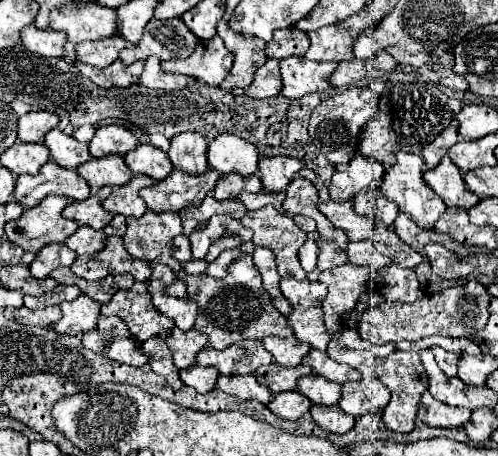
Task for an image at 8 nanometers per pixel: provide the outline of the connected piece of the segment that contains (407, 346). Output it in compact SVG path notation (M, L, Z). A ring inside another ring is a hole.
M430 336L418 341L418 343L398 343L400 351L418 351L432 346L439 346L446 351L461 355L479 355L482 353L480 347L471 338L448 338L443 336Z

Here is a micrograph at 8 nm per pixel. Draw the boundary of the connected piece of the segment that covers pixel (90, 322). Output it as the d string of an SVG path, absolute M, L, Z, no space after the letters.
M86 293L76 297L74 301L60 303L62 319L54 323L54 331L60 334L78 335L88 329L94 329L100 317L100 303L90 299Z

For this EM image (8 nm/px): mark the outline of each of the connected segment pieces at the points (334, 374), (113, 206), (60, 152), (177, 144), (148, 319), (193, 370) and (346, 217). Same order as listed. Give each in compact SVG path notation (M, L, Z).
M310 349L308 355L302 359L302 365L310 365L314 369L314 373L326 377L328 381L340 383L340 385L348 383L348 381L358 381L362 377L360 371L356 371L350 365L342 365L342 363L330 359L324 351Z
M134 175L130 179L130 183L118 187L112 191L112 195L102 203L102 207L110 213L120 213L124 217L142 217L146 213L146 203L140 199L138 191L144 189L144 187L150 187L154 185L154 179L150 179L148 175Z
M58 127L46 133L44 143L50 149L52 159L64 169L76 169L78 165L92 159L92 155L88 153L88 143L80 143L74 137L64 135Z
M180 133L172 137L168 157L172 165L184 173L204 173L208 171L206 161L206 139L200 133Z
M136 281L132 289L116 291L112 299L102 305L102 315L118 315L138 343L144 343L160 331L174 327L174 321L152 305L152 295L146 281Z
M186 367L180 369L180 377L186 385L194 387L198 393L208 393L216 387L216 379L218 379L218 369L216 367Z
M352 201L336 203L318 203L318 211L324 213L336 229L342 229L348 235L348 241L364 241L370 239L370 231L374 229L374 221L370 217L360 217L352 209Z

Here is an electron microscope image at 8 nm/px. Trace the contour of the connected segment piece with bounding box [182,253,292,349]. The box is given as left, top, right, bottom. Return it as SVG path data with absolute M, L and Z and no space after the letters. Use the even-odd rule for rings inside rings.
M246 253L228 267L228 275L224 279L212 279L208 275L184 275L182 281L186 281L188 297L192 297L198 303L198 319L194 327L208 337L208 347L226 349L242 339L292 335L288 319L272 307L270 299L264 299L258 269L252 257Z

